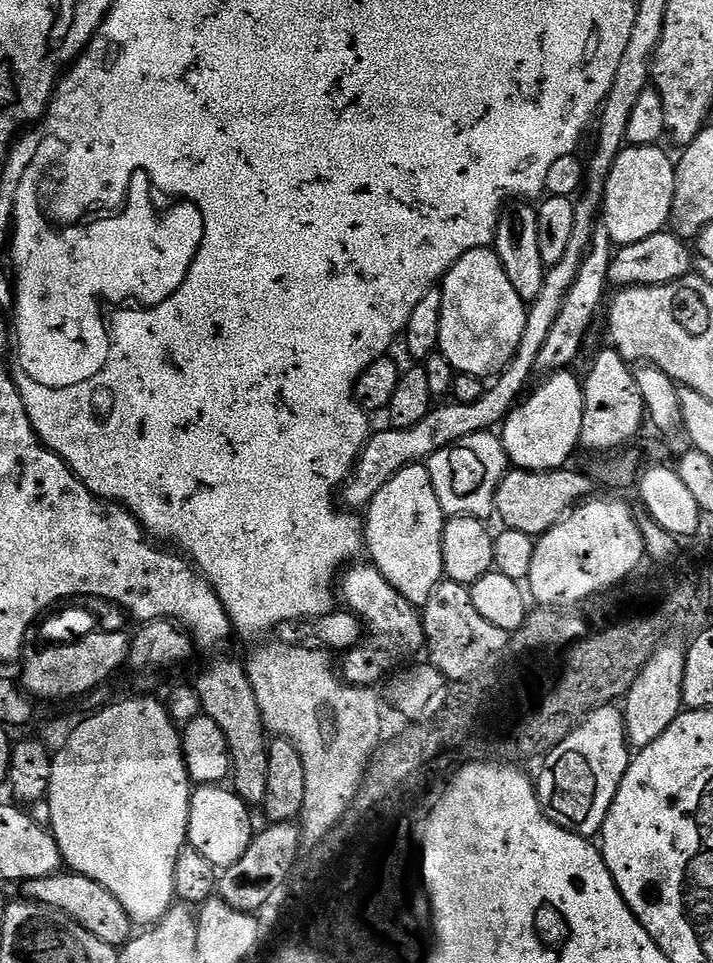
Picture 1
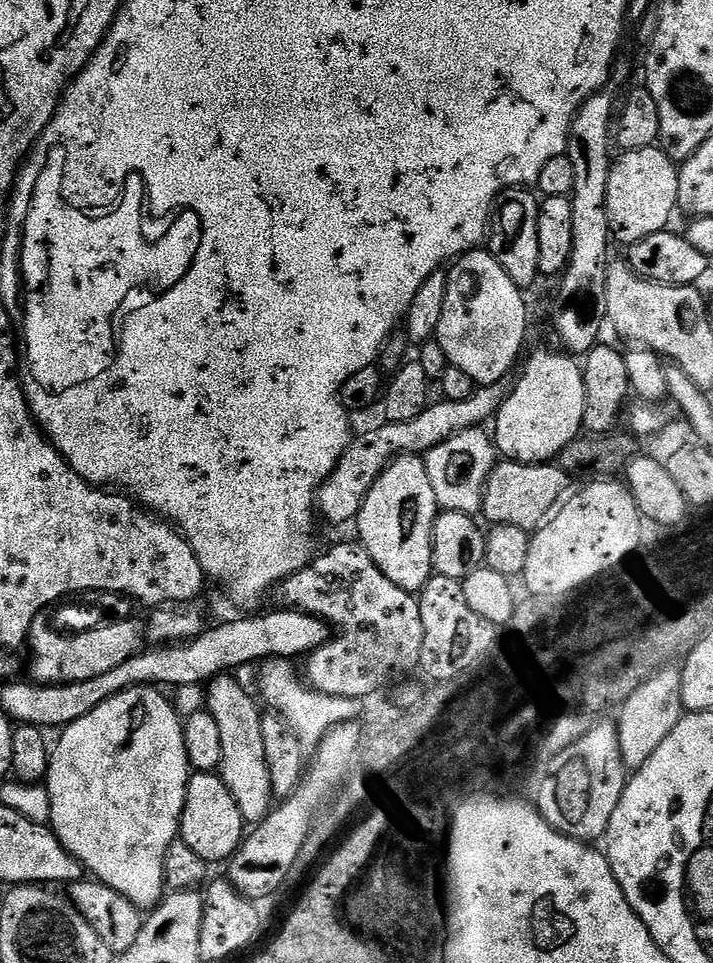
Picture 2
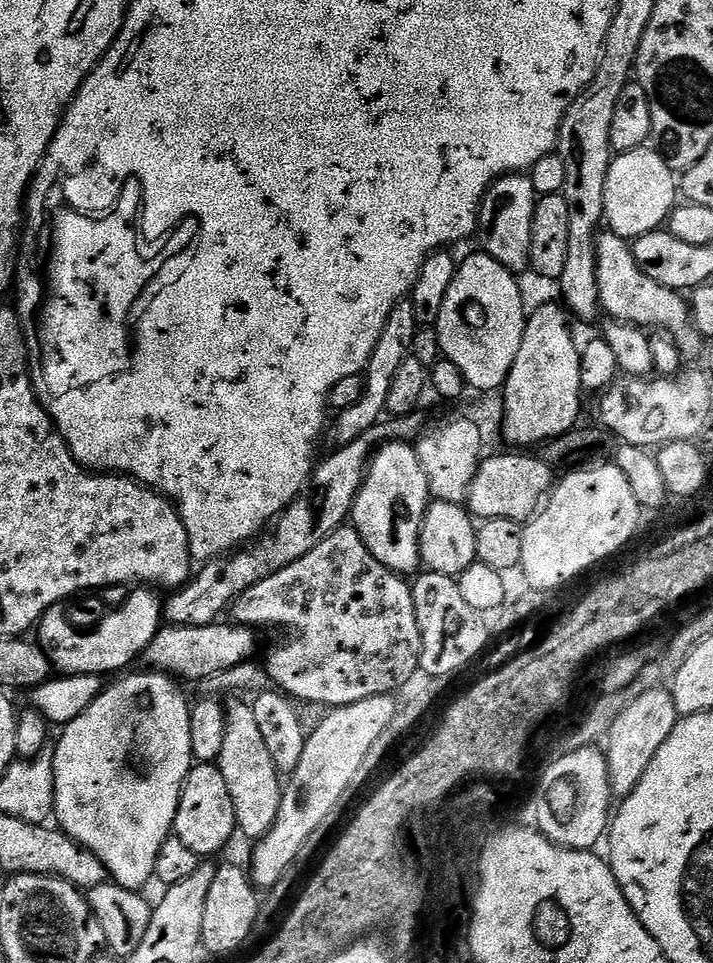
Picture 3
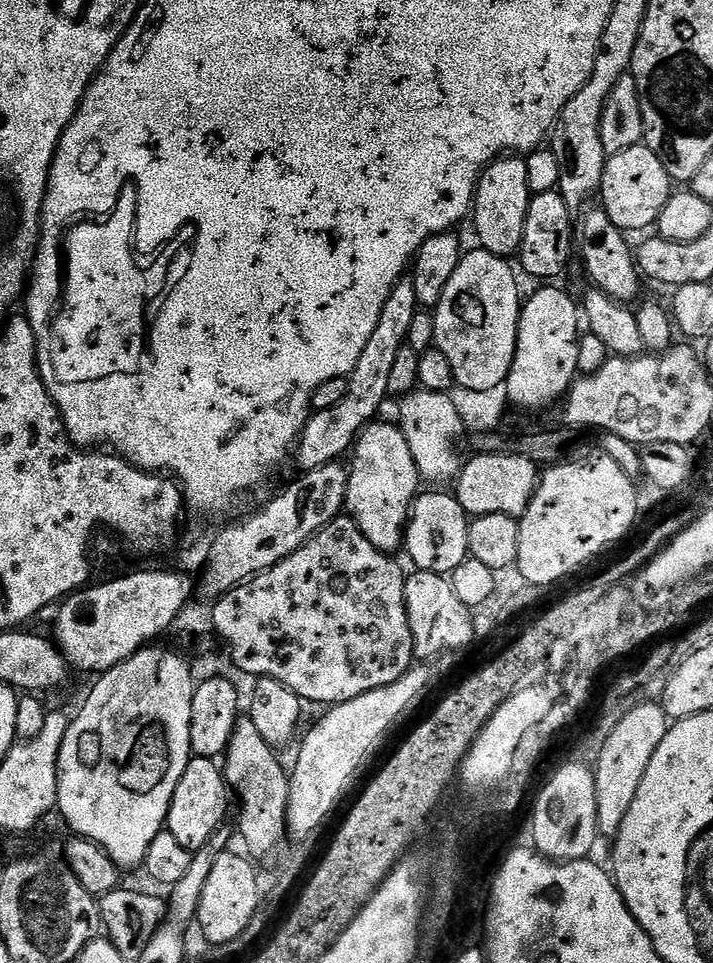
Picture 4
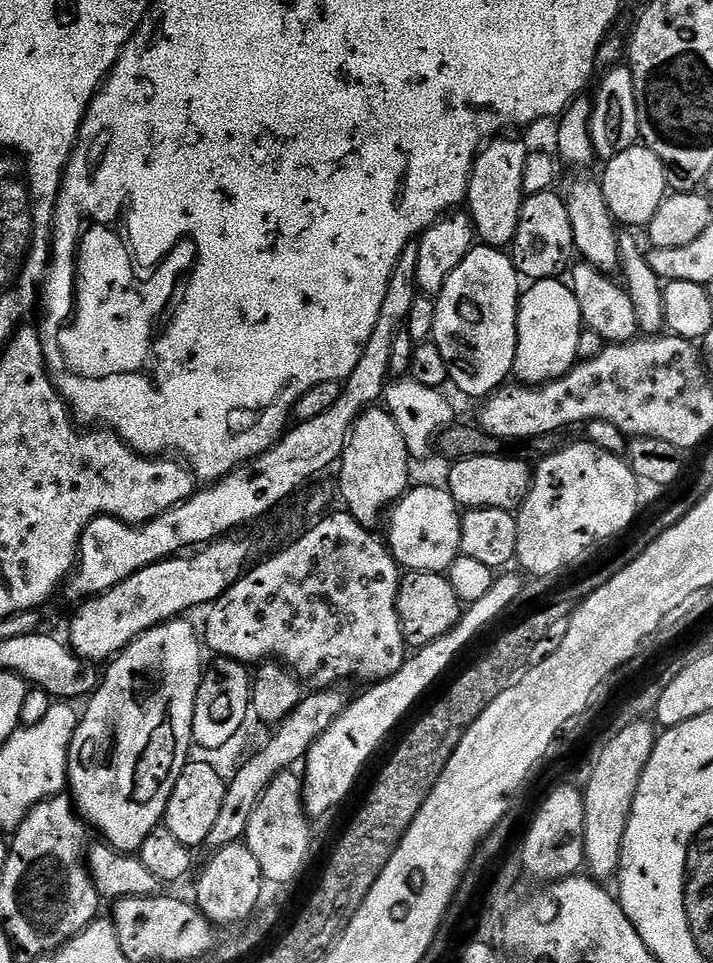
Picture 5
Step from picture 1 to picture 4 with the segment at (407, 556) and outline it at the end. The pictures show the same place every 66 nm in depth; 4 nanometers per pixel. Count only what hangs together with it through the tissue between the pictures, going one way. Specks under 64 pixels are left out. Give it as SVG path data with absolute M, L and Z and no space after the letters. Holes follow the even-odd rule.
M373 422L360 433L351 453L348 489L346 490L347 515L366 534L366 538L379 552L396 554L401 551L408 518L413 503L421 491L422 477L414 462L414 454L404 433L395 423Z

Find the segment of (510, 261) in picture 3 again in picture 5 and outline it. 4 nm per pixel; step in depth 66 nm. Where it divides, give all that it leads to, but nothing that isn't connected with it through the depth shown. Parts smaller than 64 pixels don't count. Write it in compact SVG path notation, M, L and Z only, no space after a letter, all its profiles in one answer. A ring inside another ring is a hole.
M493 138L476 153L472 161L472 177L468 179L466 208L472 217L472 226L489 248L507 249L518 230L518 218L524 205L522 170L526 166L530 148L520 140Z

